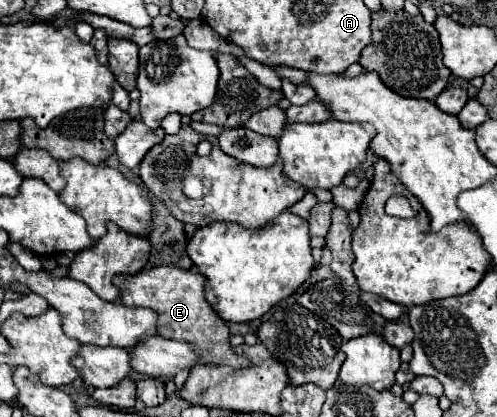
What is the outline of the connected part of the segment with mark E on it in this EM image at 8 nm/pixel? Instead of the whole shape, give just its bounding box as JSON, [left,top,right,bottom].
[116,265,252,369]

